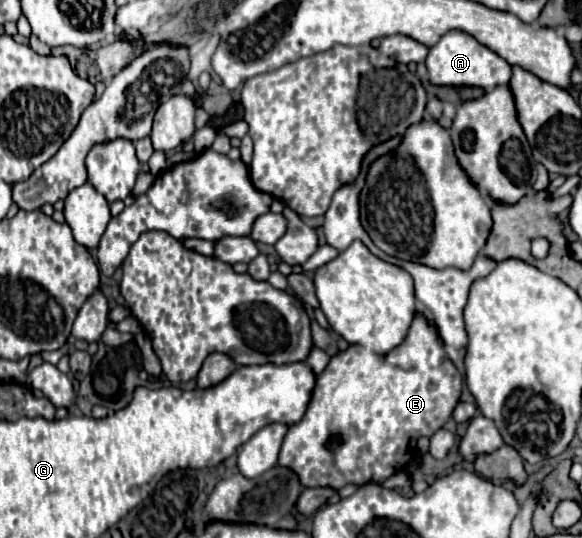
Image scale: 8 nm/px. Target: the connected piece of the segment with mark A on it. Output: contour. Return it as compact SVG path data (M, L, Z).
M460 30L446 32L440 42L430 48L426 68L428 80L438 86L480 86L484 90L490 90L494 86L508 84L512 78L512 66L502 56L480 44L474 36Z

